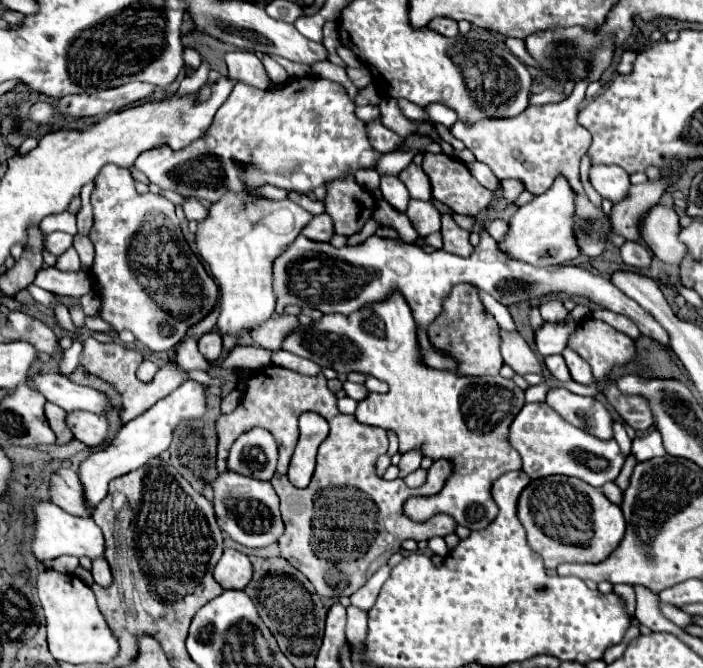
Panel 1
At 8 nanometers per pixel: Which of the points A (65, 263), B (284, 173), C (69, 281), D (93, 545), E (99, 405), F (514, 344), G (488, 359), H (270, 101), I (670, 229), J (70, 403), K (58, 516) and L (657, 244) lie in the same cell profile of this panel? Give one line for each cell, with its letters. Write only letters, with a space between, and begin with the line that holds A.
A
B H
C
D K
E J
F
G
I L

